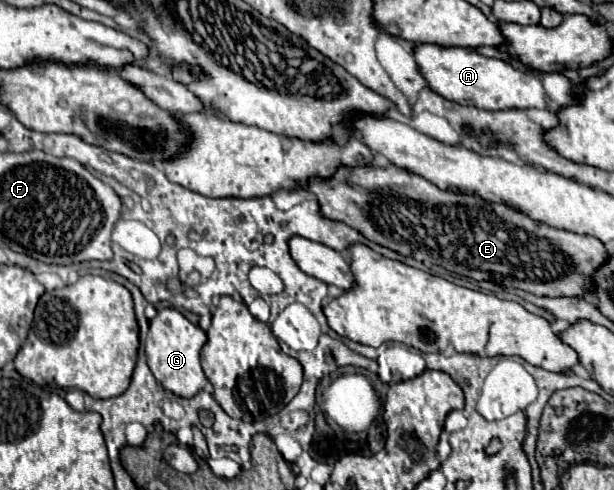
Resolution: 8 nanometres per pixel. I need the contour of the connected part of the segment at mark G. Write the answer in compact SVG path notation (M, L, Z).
M162 309L150 321L148 341L146 341L146 359L148 367L152 369L156 381L164 385L164 389L172 391L178 397L192 397L204 389L208 383L202 367L200 367L200 349L206 343L206 333L190 323L180 311L176 309Z

